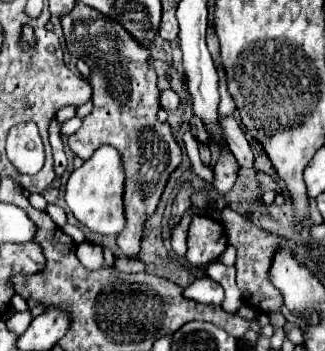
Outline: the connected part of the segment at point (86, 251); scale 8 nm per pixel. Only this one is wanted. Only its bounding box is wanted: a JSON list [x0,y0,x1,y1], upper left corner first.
[77,242,103,270]

